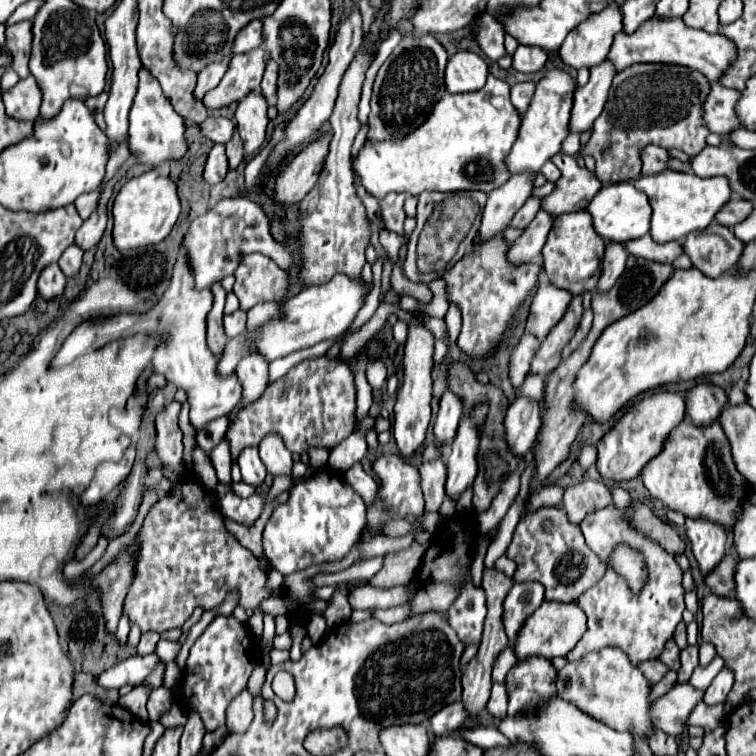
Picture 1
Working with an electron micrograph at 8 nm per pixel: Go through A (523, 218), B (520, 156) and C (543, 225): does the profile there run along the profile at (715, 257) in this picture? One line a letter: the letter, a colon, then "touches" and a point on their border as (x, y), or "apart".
A: apart
B: apart
C: apart

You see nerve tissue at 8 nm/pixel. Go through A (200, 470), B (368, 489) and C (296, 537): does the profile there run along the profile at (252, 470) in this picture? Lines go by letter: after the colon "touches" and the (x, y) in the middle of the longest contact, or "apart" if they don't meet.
A: apart
B: apart
C: apart

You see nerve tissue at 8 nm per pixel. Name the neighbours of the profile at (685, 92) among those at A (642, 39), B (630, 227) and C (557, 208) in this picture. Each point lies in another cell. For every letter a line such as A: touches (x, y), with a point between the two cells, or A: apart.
A: touches (668, 63)
B: touches (618, 182)
C: touches (598, 178)

